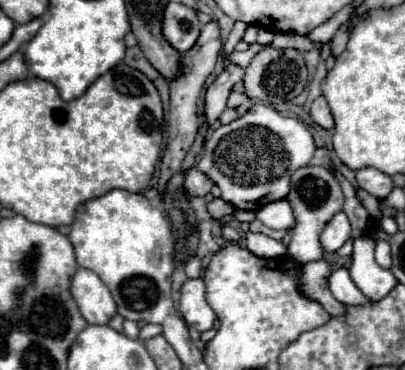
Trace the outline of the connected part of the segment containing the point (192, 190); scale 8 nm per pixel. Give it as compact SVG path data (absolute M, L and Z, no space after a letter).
M193 167L193 169L189 169L187 171L187 179L185 179L185 189L187 189L187 193L189 195L199 195L199 197L205 197L209 191L211 191L211 187L213 187L215 183L203 173L203 171L199 171L197 167Z

